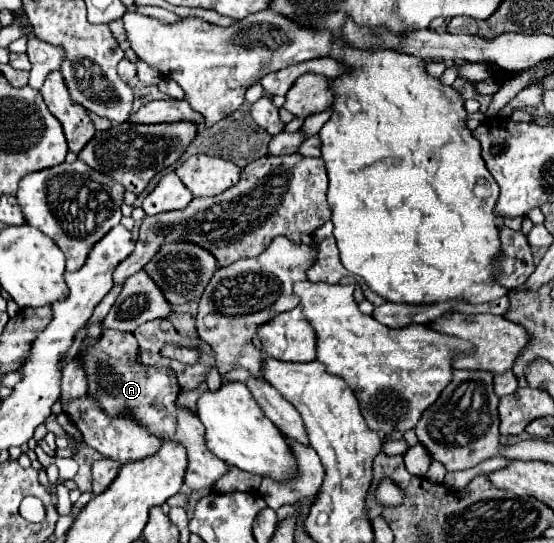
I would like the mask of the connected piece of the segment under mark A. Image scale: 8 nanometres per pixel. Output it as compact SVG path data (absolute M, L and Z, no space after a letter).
M104 329L100 341L96 341L96 345L92 345L92 349L80 357L80 365L84 365L84 373L88 375L88 393L100 401L104 413L110 417L128 413L160 441L176 441L178 445L184 445L188 453L184 483L194 491L210 493L212 485L228 471L228 465L224 465L224 461L208 451L204 443L204 427L196 413L178 403L180 385L172 369L144 365L140 361L140 347L136 337L132 333L120 333L112 329Z

